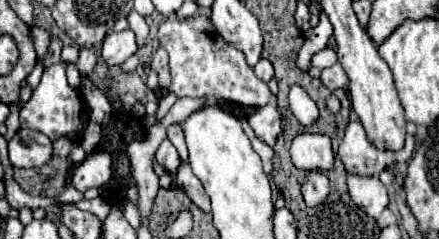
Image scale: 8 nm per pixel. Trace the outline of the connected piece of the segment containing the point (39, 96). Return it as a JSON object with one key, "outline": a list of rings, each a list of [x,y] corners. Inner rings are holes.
{"outline":[[[64,66],[46,68],[42,74],[42,82],[34,90],[28,104],[20,110],[20,128],[42,132],[50,140],[58,140],[62,136],[68,136],[72,140],[76,140],[76,136],[78,136],[78,140],[80,140],[86,124],[88,124],[88,110],[84,106],[84,98],[80,94],[80,90],[76,90],[68,84]]]}

